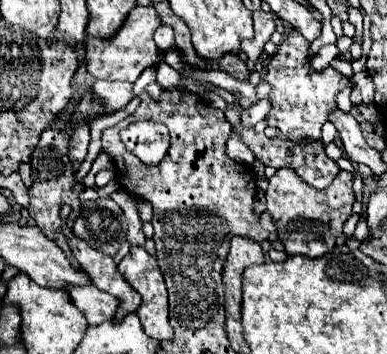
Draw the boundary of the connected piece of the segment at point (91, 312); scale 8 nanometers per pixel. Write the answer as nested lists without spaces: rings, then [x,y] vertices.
[[[92,284],[86,286],[66,286],[66,294],[70,302],[86,316],[90,326],[96,326],[98,322],[106,322],[114,318],[114,308],[118,310],[118,302],[114,296],[98,290]]]

